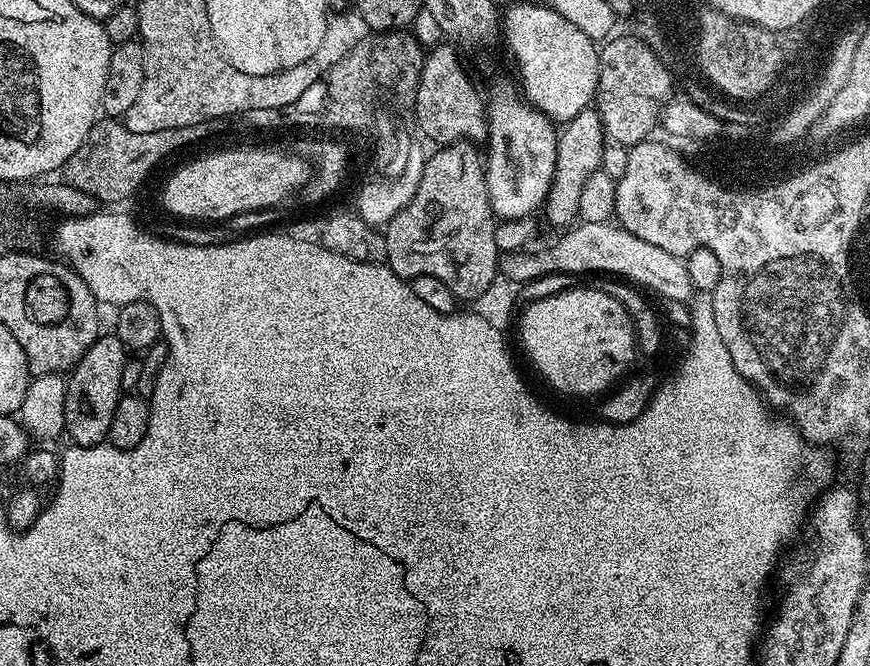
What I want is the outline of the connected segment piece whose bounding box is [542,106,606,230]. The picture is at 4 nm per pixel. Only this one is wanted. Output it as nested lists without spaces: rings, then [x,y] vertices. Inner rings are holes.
[[[589,106],[582,109],[559,129],[556,138],[554,178],[542,209],[542,215],[554,227],[560,228],[556,230],[567,229],[579,217],[578,198],[582,194],[582,186],[586,186],[586,178],[590,178],[590,174],[601,171],[605,147],[604,127],[595,107]]]

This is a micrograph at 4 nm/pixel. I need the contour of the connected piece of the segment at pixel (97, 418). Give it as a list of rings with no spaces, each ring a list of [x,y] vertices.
[[[102,334],[92,343],[90,350],[76,363],[67,377],[66,414],[64,415],[64,431],[72,444],[83,448],[93,448],[95,444],[104,444],[110,430],[110,418],[114,418],[114,406],[118,406],[122,395],[122,370],[126,359],[126,349],[121,340],[114,334]]]

